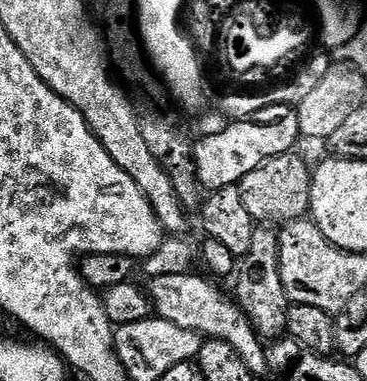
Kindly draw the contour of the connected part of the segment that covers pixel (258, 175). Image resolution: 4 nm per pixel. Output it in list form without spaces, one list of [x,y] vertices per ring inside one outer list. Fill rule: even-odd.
[[[283,153],[267,161],[260,169],[248,173],[248,177],[242,179],[236,190],[251,224],[294,223],[310,210],[311,178],[312,171],[296,156]]]

